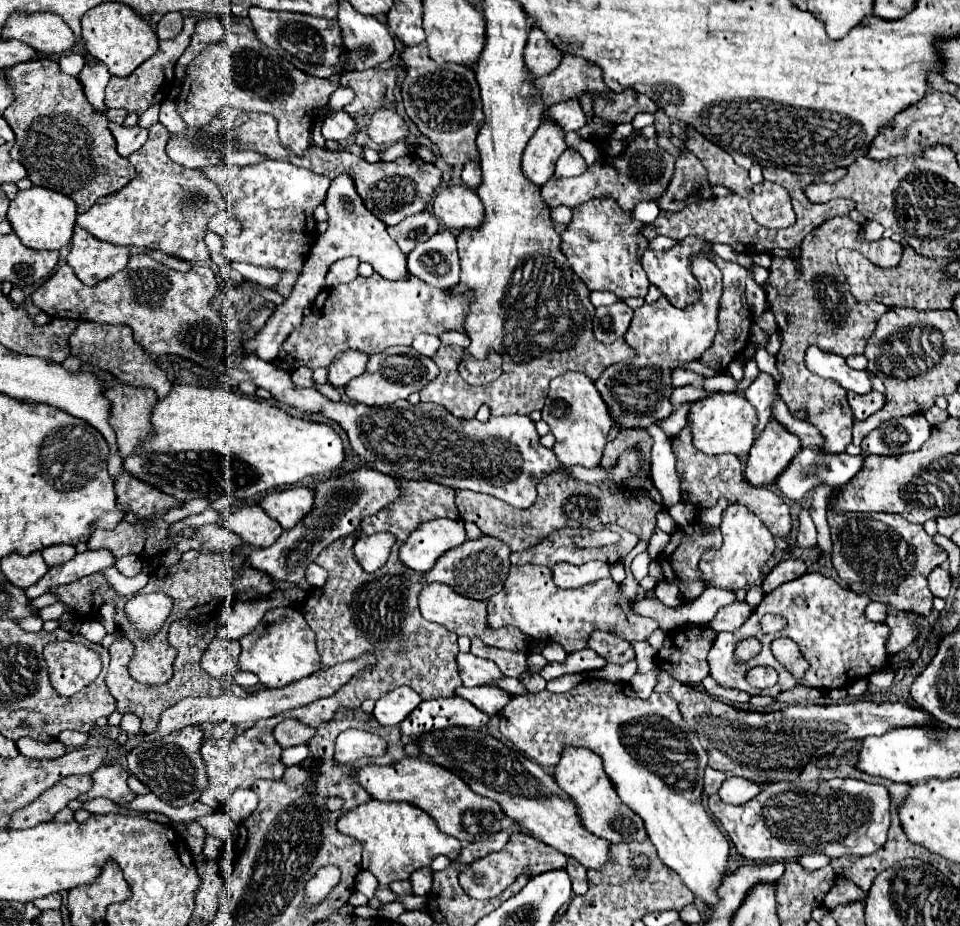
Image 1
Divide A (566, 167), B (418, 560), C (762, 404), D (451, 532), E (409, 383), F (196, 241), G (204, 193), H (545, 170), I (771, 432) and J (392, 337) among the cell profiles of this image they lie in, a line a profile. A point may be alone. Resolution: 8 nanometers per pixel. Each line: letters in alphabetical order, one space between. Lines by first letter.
A
B D
C
E
F G
H
I
J

